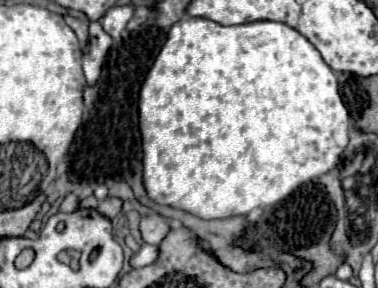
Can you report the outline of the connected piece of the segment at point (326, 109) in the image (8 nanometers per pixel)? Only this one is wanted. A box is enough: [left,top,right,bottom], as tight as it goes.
[140,16,348,218]

